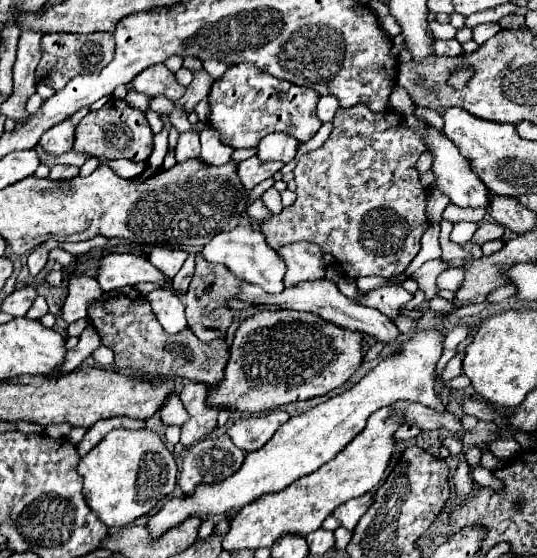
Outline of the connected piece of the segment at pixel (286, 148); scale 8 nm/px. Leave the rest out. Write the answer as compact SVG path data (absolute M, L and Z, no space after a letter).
M269 134L265 136L257 146L257 158L259 160L279 160L283 164L289 164L297 156L297 140L289 134Z

